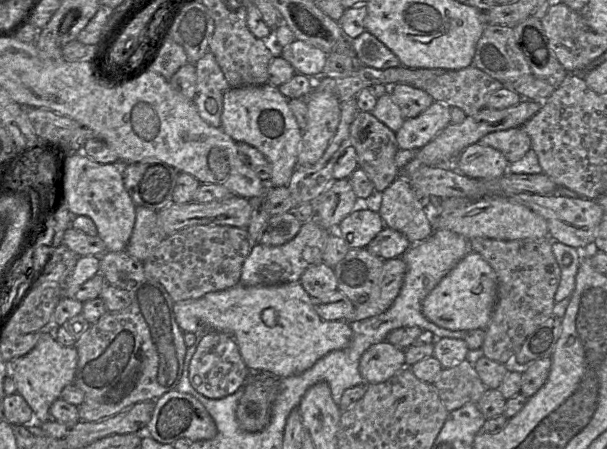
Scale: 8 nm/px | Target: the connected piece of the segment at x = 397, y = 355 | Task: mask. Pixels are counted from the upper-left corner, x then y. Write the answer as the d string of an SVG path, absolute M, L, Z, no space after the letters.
M387 341L371 345L359 361L360 374L367 384L385 382L404 367L404 350Z

